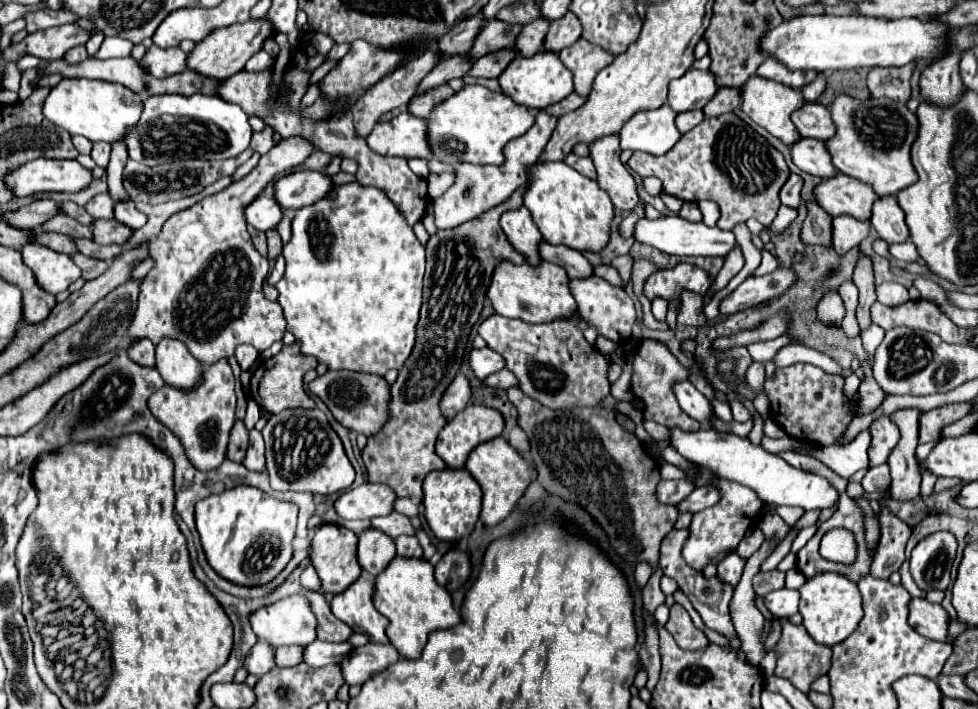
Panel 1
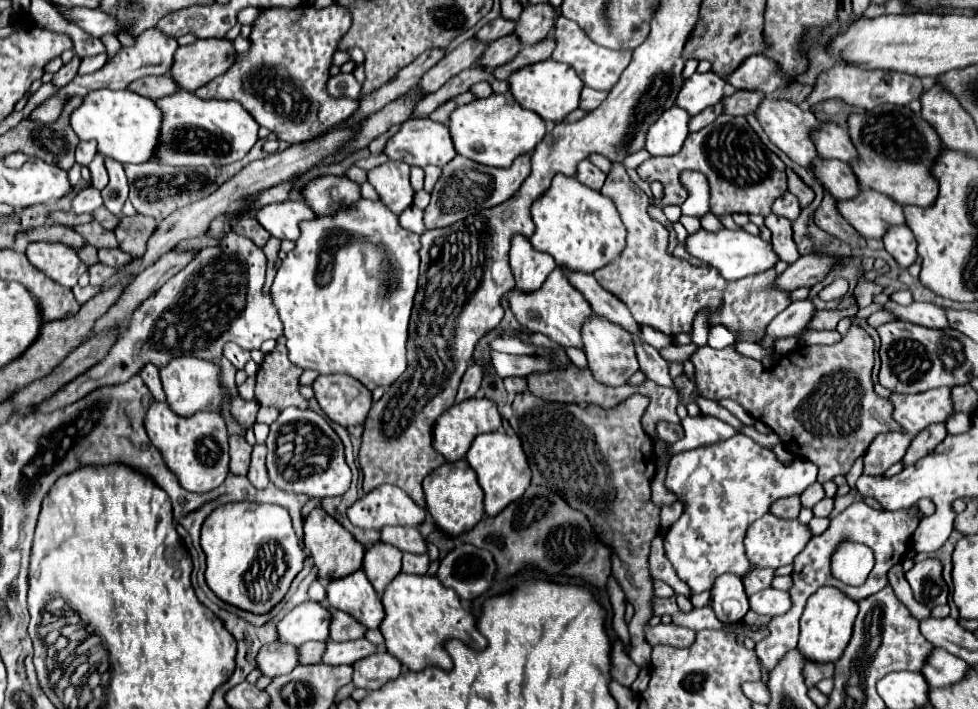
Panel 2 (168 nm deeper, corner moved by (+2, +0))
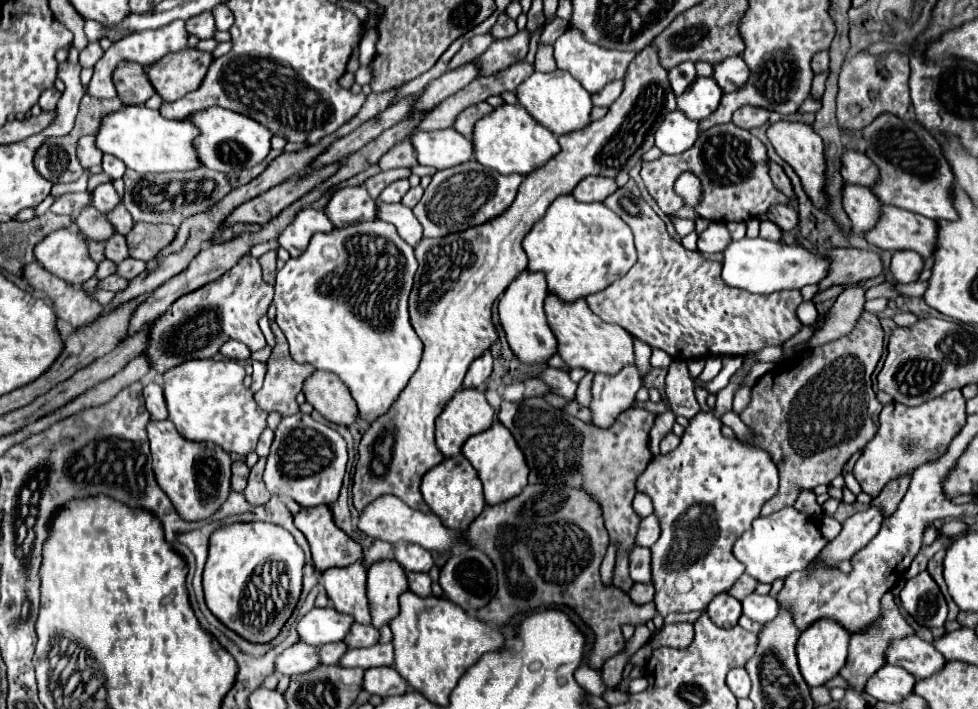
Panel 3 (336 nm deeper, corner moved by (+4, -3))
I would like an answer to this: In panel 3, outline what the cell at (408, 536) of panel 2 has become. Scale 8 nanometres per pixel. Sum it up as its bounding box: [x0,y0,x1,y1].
[394,544,434,572]

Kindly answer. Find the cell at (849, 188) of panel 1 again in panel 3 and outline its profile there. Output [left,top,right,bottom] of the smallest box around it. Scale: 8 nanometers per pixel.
[864,206,938,258]

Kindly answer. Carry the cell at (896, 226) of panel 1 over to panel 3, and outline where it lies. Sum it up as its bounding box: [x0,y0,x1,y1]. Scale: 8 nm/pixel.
[890,252,924,284]

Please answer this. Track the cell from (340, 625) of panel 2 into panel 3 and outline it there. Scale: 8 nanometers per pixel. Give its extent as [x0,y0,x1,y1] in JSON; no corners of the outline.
[344,624,380,648]

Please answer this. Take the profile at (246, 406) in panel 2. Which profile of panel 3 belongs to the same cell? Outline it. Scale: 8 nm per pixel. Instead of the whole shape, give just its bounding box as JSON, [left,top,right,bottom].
[164,360,268,456]

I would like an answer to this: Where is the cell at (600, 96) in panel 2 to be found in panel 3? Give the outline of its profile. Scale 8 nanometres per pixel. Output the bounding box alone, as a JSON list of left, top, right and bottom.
[592,80,624,106]

